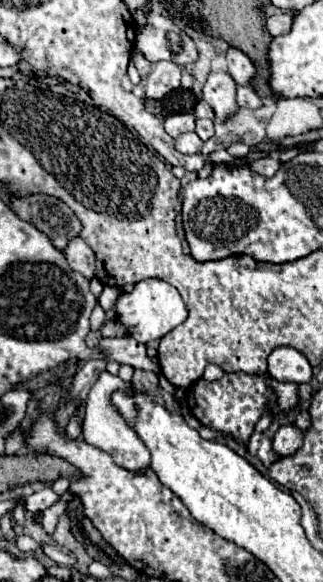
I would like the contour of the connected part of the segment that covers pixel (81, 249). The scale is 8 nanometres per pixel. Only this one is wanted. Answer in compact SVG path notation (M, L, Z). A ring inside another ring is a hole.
M78 237L78 239L72 239L66 247L66 259L68 259L68 265L78 271L80 275L84 275L86 279L92 279L96 275L96 257L94 257L94 251Z

